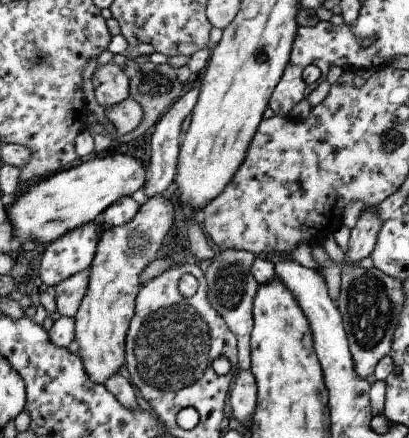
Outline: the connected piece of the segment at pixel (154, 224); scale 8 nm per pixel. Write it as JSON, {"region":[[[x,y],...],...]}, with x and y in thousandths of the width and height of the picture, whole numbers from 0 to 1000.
{"region":[[[377,445],[352,459],[337,477],[335,491],[315,509],[276,518],[254,516],[244,525],[235,575],[218,607],[218,637],[213,639],[210,676],[198,685],[193,705],[183,717],[183,776],[193,785],[191,808],[218,861],[240,877],[257,877],[257,868],[284,854],[306,831],[306,776],[320,726],[330,710],[333,676],[352,653],[342,626],[386,580],[401,539],[425,511],[425,463],[406,447]]]}

